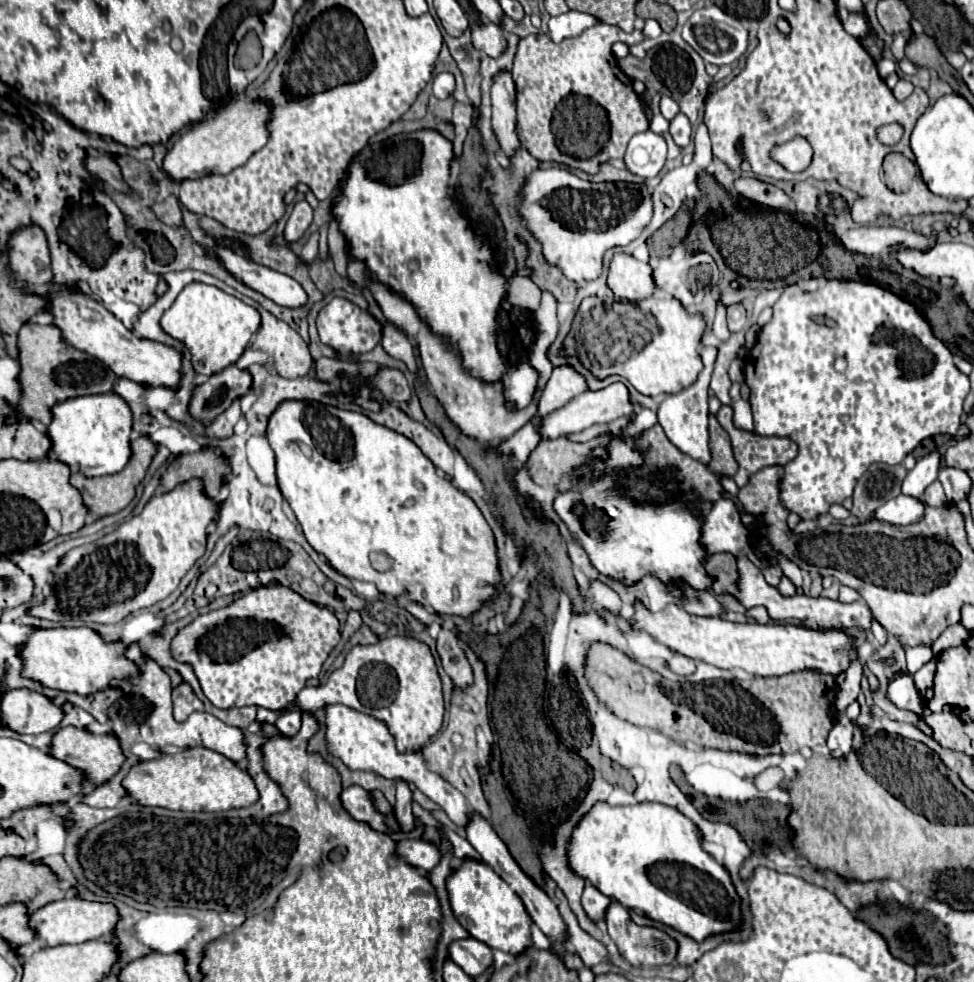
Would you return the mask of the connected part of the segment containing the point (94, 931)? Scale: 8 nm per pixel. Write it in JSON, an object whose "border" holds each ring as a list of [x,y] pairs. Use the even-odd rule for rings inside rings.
{"border":[[[68,889],[64,900],[46,904],[44,908],[36,910],[28,918],[28,926],[34,930],[36,940],[44,940],[48,948],[60,944],[82,944],[88,940],[110,940],[114,934],[114,926],[118,922],[118,912],[114,904],[100,904],[100,902],[86,902],[75,897]]]}

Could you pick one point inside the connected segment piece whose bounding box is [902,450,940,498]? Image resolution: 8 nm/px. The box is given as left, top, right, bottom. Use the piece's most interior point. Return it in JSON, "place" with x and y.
{"place":[924,473]}

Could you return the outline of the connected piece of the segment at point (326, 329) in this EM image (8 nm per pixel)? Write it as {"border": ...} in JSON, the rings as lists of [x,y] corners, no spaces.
{"border":[[[338,296],[332,298],[318,312],[316,328],[318,328],[322,344],[334,348],[340,356],[356,356],[356,354],[370,352],[380,342],[380,338],[382,338],[382,326],[368,310],[362,310],[354,302],[350,302],[346,298],[338,298]]]}

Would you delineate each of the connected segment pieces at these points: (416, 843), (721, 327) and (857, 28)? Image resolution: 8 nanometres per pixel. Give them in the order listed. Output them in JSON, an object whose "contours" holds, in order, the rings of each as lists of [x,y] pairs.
{"contours":[[[[402,838],[396,842],[396,856],[414,868],[422,868],[424,872],[430,872],[440,860],[438,846],[412,838]]],[[[718,306],[716,308],[716,320],[714,320],[714,336],[720,340],[720,342],[726,342],[730,338],[730,330],[726,326],[726,308],[724,306]]],[[[850,12],[848,20],[843,22],[843,27],[854,38],[864,40],[864,36],[868,36],[868,28],[872,28],[872,24],[870,24],[870,18],[866,12],[864,12],[864,16],[860,16],[860,12]]]]}

